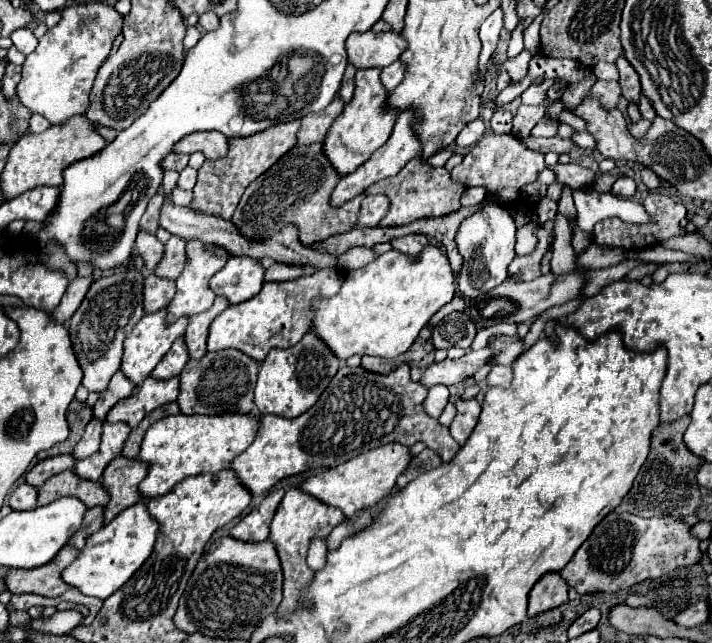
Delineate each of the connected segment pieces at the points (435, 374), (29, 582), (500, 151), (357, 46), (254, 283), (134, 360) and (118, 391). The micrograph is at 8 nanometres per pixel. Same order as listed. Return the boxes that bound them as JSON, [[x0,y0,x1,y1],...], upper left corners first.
[[422,348,494,388],[6,546,78,596],[450,134,546,192],[346,30,406,68],[210,256,264,304],[122,308,188,384],[94,370,134,420]]

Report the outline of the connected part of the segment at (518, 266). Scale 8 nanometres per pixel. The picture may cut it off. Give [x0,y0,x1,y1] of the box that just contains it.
[508,228,550,280]

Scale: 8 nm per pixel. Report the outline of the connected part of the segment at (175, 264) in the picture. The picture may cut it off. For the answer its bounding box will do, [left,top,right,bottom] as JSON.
[156,236,188,278]

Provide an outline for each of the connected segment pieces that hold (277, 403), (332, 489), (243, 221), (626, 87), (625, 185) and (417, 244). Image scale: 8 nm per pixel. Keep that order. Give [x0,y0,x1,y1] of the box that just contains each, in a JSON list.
[[254,328,340,418],[300,442,412,518],[232,142,366,244],[616,54,642,104],[612,178,636,196],[390,234,428,256]]

